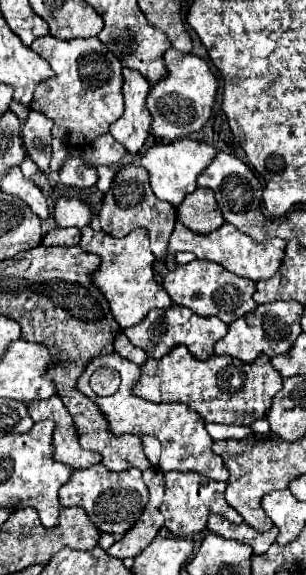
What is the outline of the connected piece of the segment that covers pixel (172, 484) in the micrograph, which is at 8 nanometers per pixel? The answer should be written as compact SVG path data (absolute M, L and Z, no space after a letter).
M166 473L164 475L166 481L166 493L164 493L164 503L162 503L162 515L166 519L166 529L170 533L174 533L176 537L190 537L196 535L200 531L206 529L206 519L212 513L218 513L222 517L226 517L232 523L242 523L242 515L238 515L224 499L224 489L226 483L222 481L214 481L214 479L206 479L204 475L198 473Z

